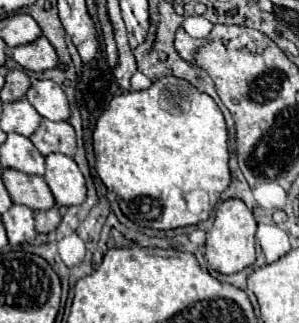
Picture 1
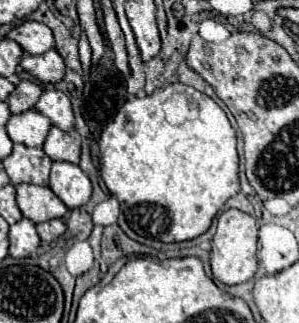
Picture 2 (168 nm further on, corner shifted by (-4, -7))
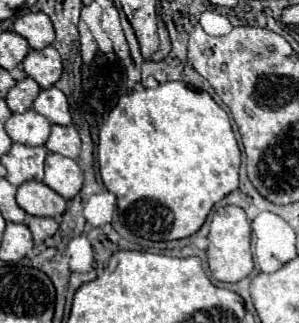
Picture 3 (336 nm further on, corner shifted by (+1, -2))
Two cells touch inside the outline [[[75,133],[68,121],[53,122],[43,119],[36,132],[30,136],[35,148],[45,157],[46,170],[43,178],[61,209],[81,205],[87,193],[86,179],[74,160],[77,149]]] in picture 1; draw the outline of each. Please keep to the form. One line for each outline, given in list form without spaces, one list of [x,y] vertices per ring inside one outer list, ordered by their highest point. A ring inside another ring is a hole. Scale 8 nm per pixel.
[[[43,119],[30,139],[43,157],[53,153],[74,157],[77,149],[75,133],[68,121],[53,122]]]
[[[61,153],[45,157],[44,180],[55,197],[59,208],[81,205],[87,193],[86,179],[75,163],[74,157]]]

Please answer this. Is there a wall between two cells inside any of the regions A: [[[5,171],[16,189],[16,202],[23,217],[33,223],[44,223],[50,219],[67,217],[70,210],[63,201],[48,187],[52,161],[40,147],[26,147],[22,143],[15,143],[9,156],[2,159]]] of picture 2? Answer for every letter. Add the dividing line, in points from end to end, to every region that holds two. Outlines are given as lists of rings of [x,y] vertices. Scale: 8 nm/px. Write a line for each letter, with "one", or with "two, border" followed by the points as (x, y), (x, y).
A: two, border (15, 186), (21, 182), (47, 186)

